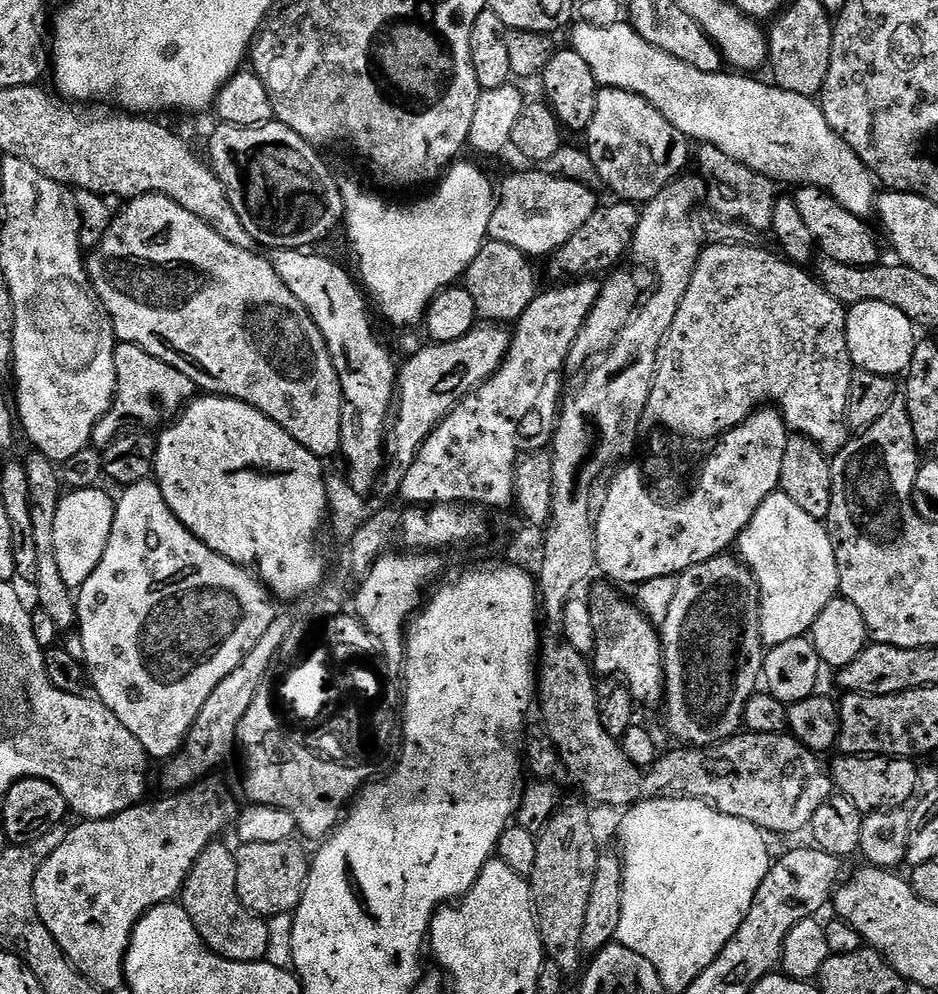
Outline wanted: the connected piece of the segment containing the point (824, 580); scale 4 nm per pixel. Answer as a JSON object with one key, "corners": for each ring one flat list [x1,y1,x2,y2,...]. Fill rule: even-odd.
{"corners":[[779,490,771,492,758,506,754,518,750,518,750,526,740,535,738,556,750,569,756,580,756,588,760,591,760,636,768,648,778,646,782,642,799,640,811,633,814,622,831,600,837,599,840,590,838,562,832,545,832,535,821,521,810,518,806,510,790,502,790,498]]}

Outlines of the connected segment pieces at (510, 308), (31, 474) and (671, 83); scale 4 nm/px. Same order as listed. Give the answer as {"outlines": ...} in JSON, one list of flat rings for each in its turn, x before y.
{"outlines":[[[493,241,481,246,462,277,463,287,467,288,470,298,474,298,476,314,481,321,508,326,520,319,538,294,536,276,528,264,531,264,529,257,509,244]],[[35,450,29,451,28,457,23,457,22,463,29,483,30,519,34,528,34,543,38,550,37,572,34,575,36,588,40,591,40,604,44,612,56,624,77,623,76,600,73,593,62,582,58,574,58,562,54,556,54,517,58,514,58,506,62,495,62,483,57,465,48,455]],[[580,22,571,32,571,51,582,54,600,88,617,88,646,98,689,141,717,147,773,182,818,188,854,216,873,215,872,173,826,122,813,97,763,84,748,74,698,70,650,46,628,22,601,28]]]}

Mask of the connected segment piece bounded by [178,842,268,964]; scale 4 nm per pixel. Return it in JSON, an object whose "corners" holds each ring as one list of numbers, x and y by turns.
{"corners":[[221,842,204,849,194,862,179,893,179,903,186,910,192,928,209,952,224,960,259,964,265,959,268,946,268,925,259,916,244,911,236,899,236,857,233,849]]}

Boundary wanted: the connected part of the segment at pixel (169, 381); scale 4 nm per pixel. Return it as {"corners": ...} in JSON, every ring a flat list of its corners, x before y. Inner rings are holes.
{"corners":[[117,343,114,366,116,367,116,398,112,401,112,411,92,431,92,444,100,450,107,448,113,440,117,439,116,420,120,424,136,423,144,428,159,429,175,421,186,404,184,375,173,370,166,362,146,354,146,350,142,350,136,344]]}

